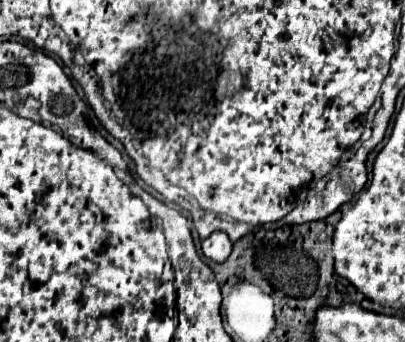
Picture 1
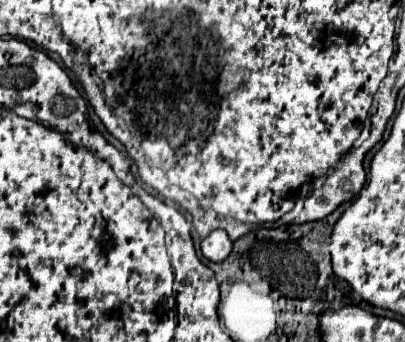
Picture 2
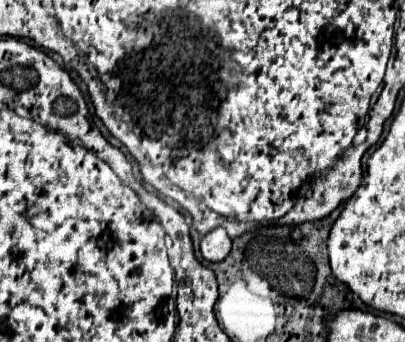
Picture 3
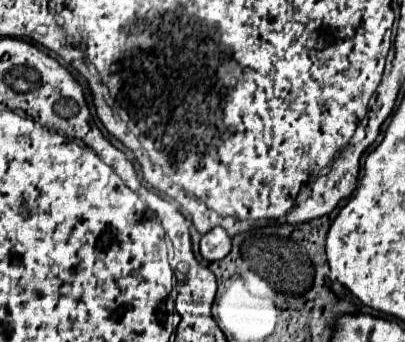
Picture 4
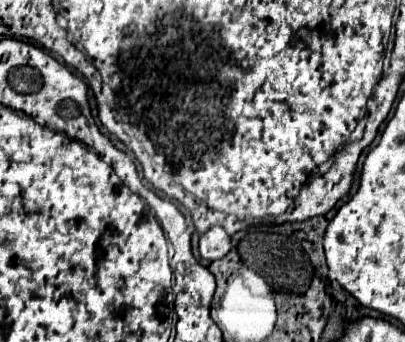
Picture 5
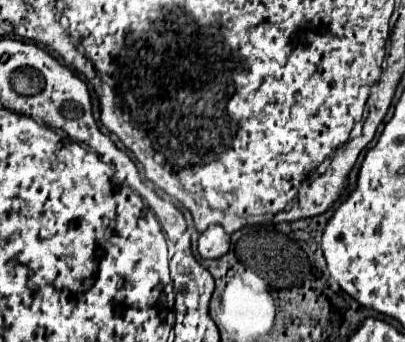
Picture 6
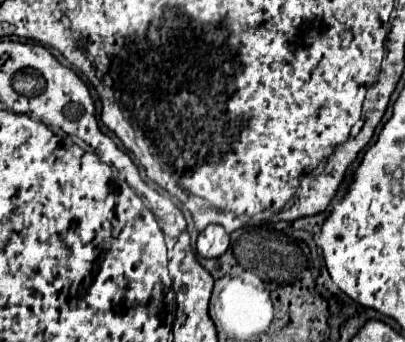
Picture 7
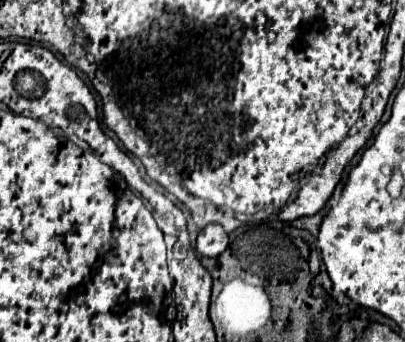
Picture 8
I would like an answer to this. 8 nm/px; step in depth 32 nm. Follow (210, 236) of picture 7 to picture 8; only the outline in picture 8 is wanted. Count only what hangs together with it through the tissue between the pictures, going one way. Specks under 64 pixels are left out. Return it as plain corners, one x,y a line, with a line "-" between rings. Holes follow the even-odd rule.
208,224
200,234
198,234
198,244
196,250
200,256
206,258
216,258
228,248
228,234
220,224

